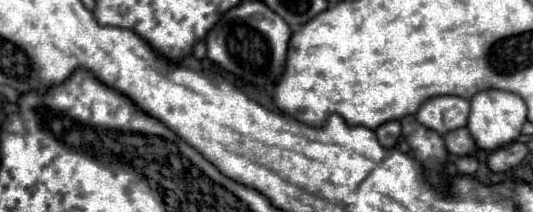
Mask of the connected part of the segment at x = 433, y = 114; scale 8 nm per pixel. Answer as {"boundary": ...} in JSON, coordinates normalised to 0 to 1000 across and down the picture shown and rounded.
{"boundary":[[[857,448],[805,458],[790,486],[779,552],[790,590],[820,618],[824,637],[842,627],[842,608],[872,599],[872,552],[880,552],[880,476]]]}

